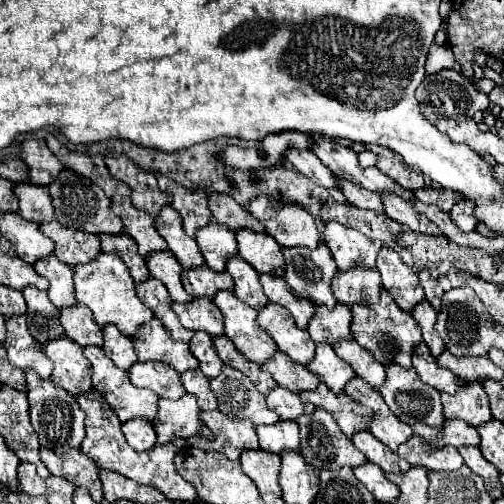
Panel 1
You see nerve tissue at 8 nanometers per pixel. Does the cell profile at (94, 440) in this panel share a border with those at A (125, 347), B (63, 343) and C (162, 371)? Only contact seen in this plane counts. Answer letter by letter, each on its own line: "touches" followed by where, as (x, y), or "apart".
A: apart
B: touches (83, 392)
C: apart

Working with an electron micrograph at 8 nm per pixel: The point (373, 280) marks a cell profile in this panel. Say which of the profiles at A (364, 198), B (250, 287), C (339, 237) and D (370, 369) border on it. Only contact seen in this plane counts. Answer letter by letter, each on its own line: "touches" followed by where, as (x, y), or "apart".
A: apart
B: apart
C: touches (357, 266)
D: apart

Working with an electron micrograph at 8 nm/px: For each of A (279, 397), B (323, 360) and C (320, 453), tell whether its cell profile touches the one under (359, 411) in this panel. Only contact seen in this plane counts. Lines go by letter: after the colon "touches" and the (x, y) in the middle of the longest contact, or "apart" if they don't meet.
A: touches (306, 402)
B: touches (330, 389)
C: touches (335, 421)

